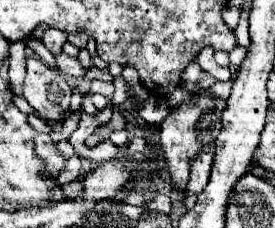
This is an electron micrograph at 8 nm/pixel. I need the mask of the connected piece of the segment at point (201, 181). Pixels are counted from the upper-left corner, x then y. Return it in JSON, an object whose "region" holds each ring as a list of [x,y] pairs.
{"region":[[[201,151],[193,161],[191,161],[191,181],[187,185],[189,195],[199,193],[205,189],[207,181],[209,181],[209,173],[211,173],[211,165],[213,165],[213,155],[207,151]]]}

